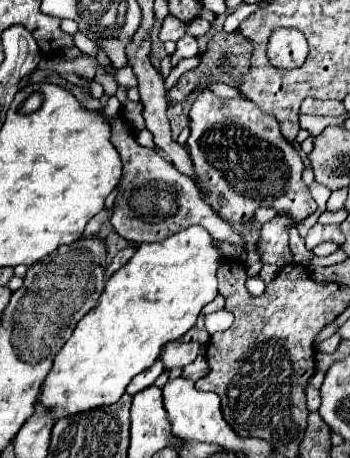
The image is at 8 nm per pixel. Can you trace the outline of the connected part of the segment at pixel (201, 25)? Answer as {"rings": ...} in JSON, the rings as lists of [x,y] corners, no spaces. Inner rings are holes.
{"rings":[[[196,18],[196,20],[192,20],[192,22],[188,24],[188,28],[186,28],[186,32],[188,32],[190,36],[194,36],[194,38],[200,38],[200,36],[204,36],[208,30],[210,30],[210,24],[208,24],[206,20],[202,20],[202,18]]]}

